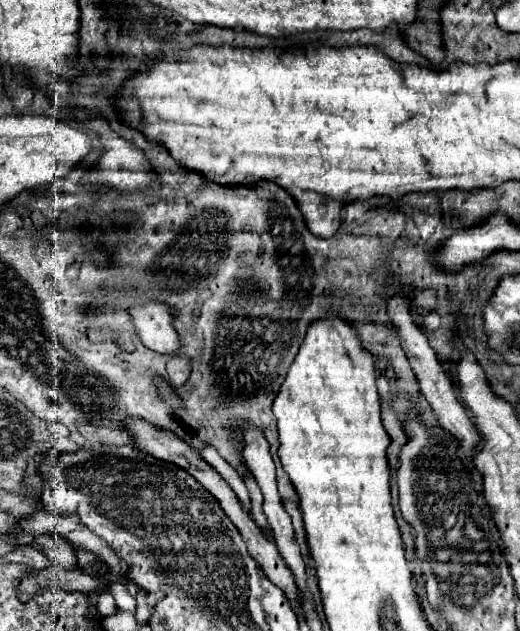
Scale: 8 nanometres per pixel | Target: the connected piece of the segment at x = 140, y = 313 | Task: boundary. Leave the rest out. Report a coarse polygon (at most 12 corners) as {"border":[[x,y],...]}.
{"border":[[158,302],[130,310],[142,344],[178,350],[172,312]]}

